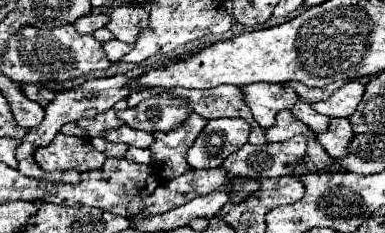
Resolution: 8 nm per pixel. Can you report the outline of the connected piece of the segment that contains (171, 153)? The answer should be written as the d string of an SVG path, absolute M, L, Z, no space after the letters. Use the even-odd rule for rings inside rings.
M190 114L188 120L176 130L154 134L154 144L150 146L150 152L154 156L152 168L160 180L178 178L186 174L186 170L190 170L190 164L186 162L186 152L194 144L206 122L208 120L198 114Z

